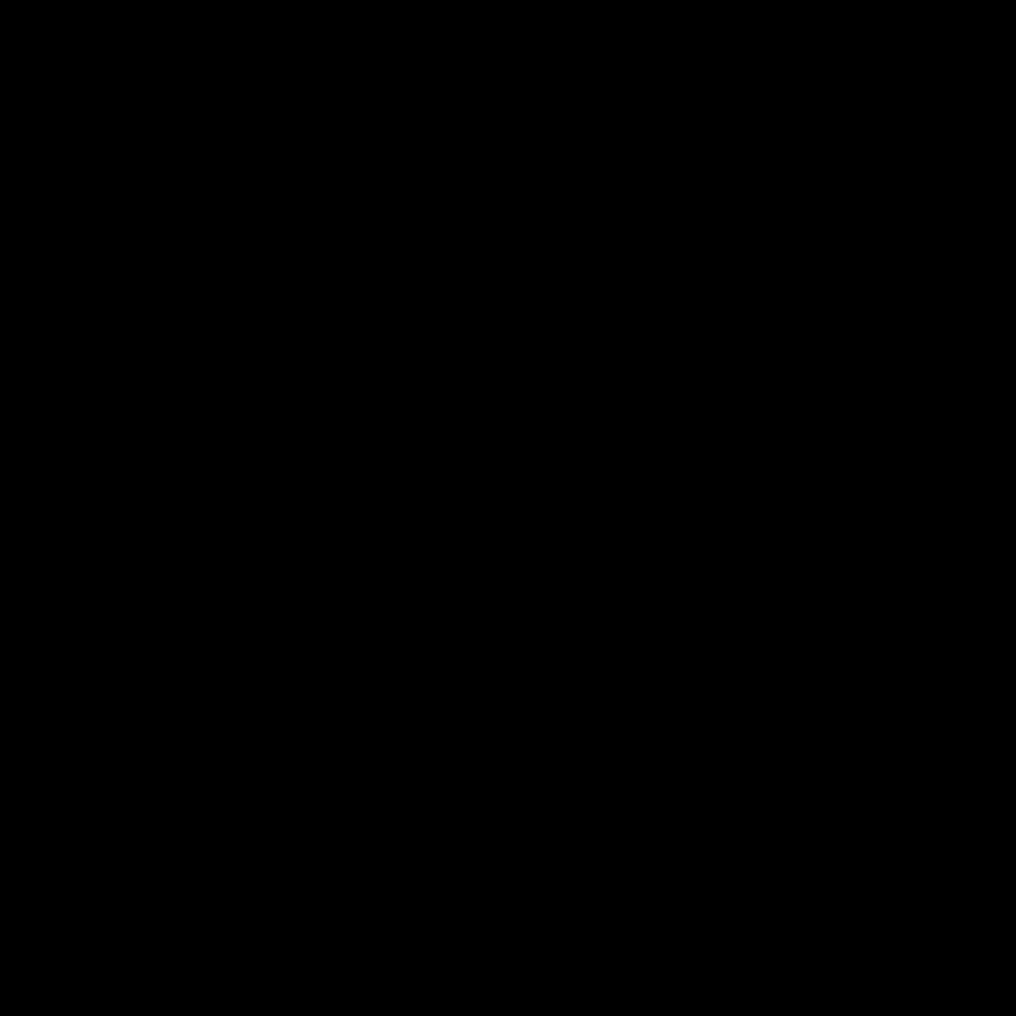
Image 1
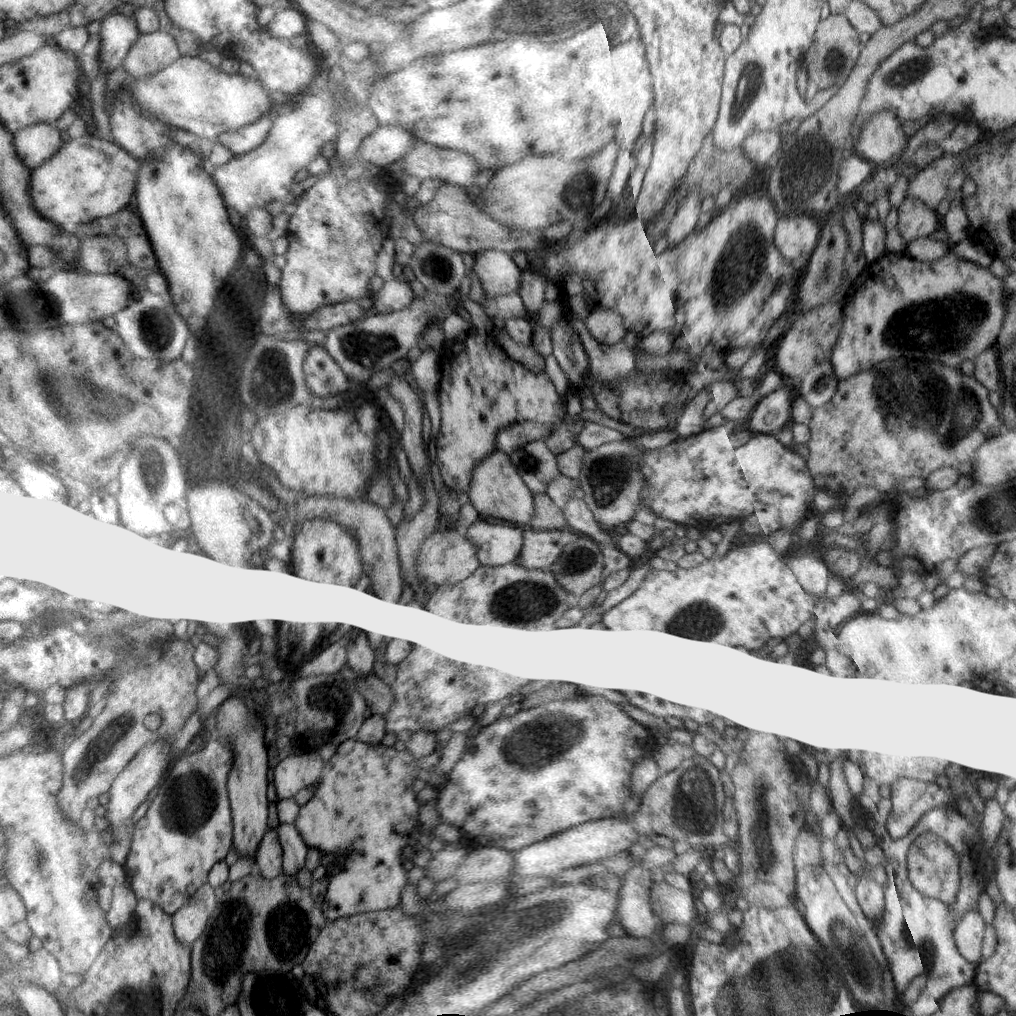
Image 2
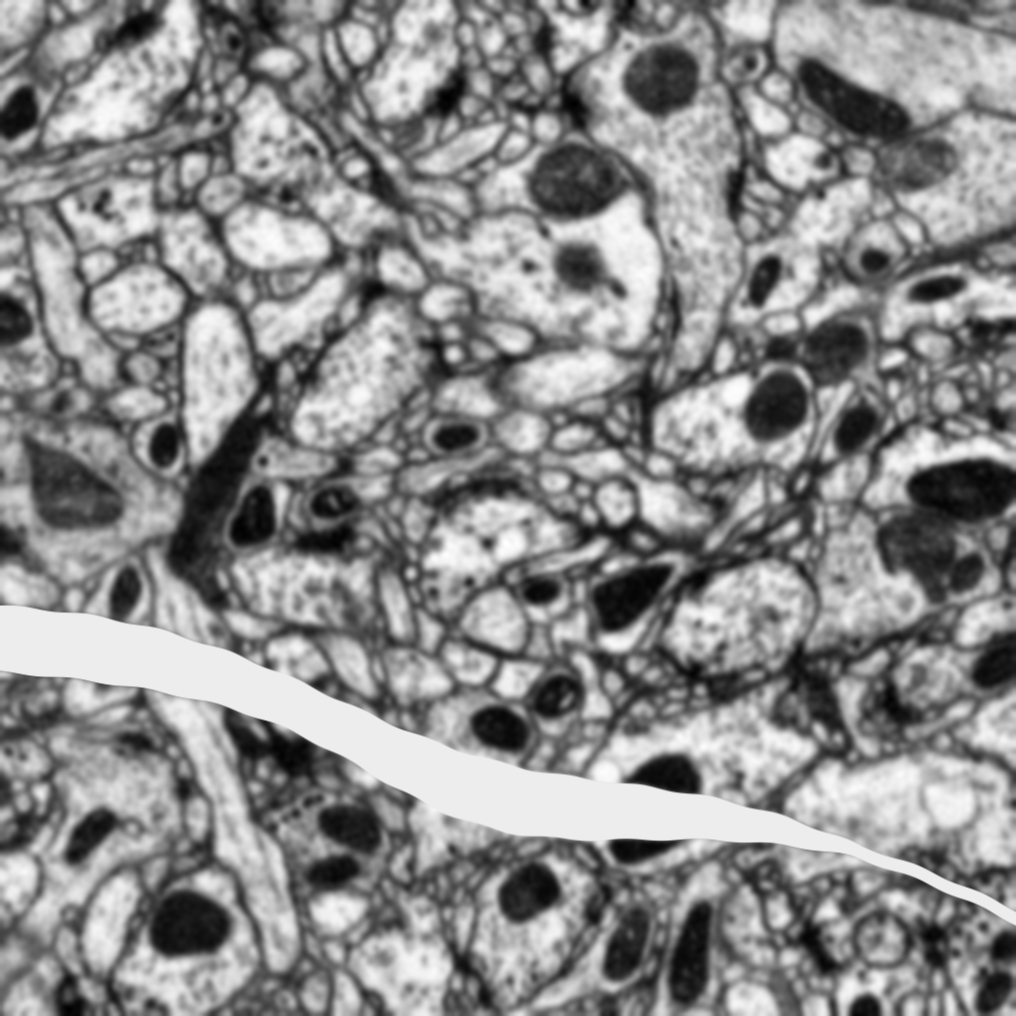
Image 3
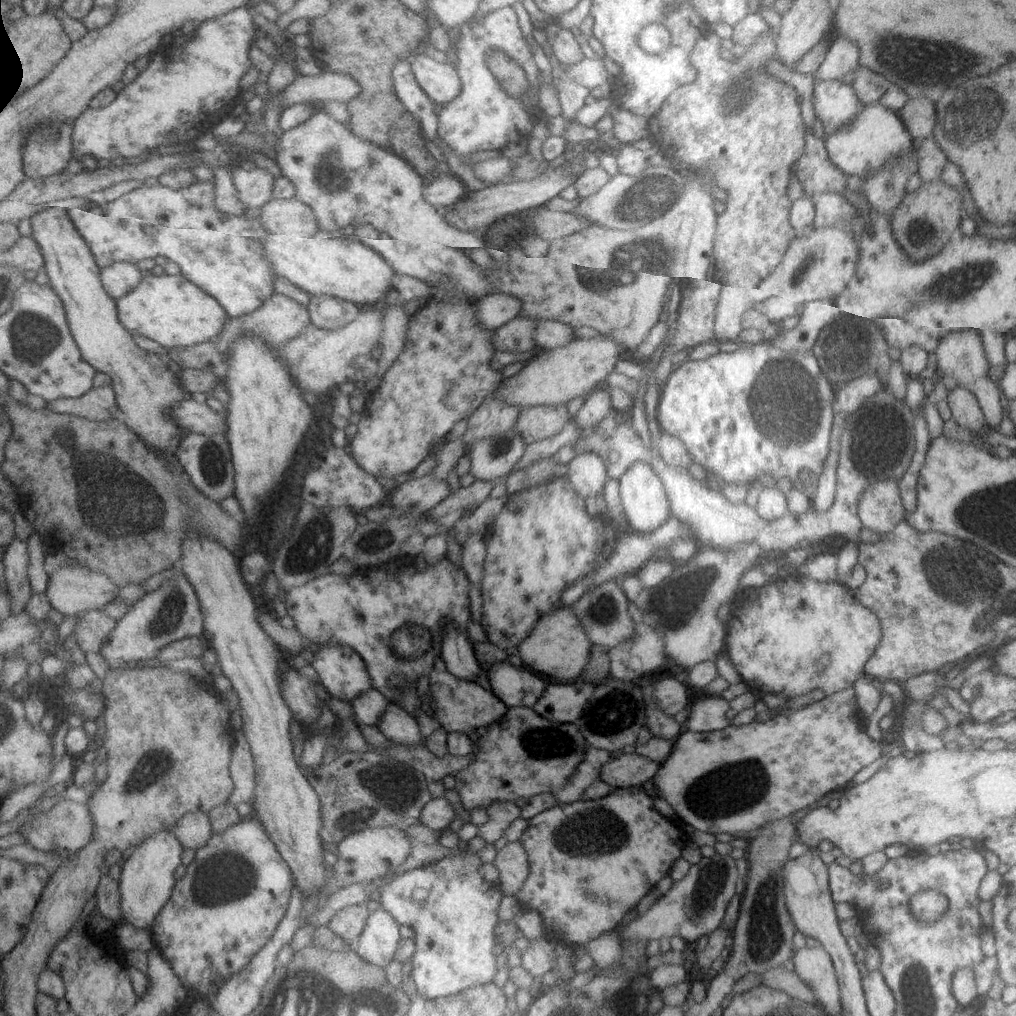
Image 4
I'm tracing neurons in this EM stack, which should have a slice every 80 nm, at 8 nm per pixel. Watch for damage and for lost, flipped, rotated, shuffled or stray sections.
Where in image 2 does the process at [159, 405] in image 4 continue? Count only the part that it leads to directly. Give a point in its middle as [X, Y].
[10, 177]

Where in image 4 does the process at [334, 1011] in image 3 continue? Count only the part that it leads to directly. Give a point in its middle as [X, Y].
[379, 937]

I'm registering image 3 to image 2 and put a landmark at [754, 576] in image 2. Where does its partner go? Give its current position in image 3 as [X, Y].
[731, 740]

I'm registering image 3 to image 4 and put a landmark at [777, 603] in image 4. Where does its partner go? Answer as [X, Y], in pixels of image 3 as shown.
[731, 585]

